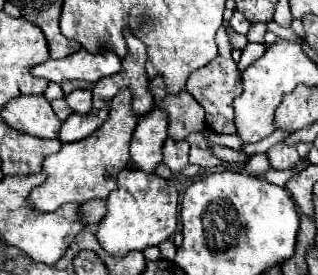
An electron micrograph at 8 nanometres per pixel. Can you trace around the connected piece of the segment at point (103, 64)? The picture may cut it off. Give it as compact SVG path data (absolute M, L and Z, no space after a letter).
M82 48L66 58L60 58L60 60L50 58L44 64L34 66L32 74L58 84L62 80L84 80L94 84L100 78L118 74L120 64L122 64L122 58L112 50L100 50L96 54L90 54L88 50Z

